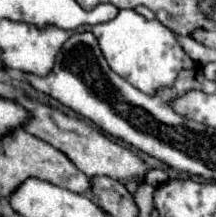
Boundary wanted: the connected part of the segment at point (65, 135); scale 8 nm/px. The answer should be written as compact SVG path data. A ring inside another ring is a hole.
M18 99L18 103L22 103L22 107L26 107L32 113L30 123L26 123L26 131L46 143L50 143L52 147L60 149L82 173L86 173L88 177L96 177L96 175L106 175L118 181L130 181L130 179L140 179L144 181L146 173L148 173L148 165L130 149L118 145L116 141L112 141L108 135L104 135L102 131L90 127L88 123L68 117L58 109L46 107L46 105L38 105L32 103L28 99Z

